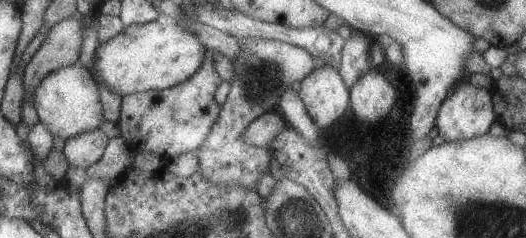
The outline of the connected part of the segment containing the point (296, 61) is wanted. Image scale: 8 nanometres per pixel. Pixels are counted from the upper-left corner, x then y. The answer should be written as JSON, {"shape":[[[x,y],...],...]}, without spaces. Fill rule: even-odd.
{"shape":[[[249,38],[240,40],[240,44],[242,45],[242,56],[234,62],[236,75],[231,80],[232,90],[228,101],[224,104],[224,112],[216,130],[198,156],[202,165],[201,172],[209,181],[227,185],[244,185],[246,188],[257,189],[261,176],[265,172],[273,173],[272,153],[267,147],[250,146],[245,143],[244,133],[255,120],[262,118],[267,112],[279,111],[278,103],[285,90],[290,88],[294,82],[301,83],[318,66],[319,62],[313,59],[305,48],[277,40]]]}

